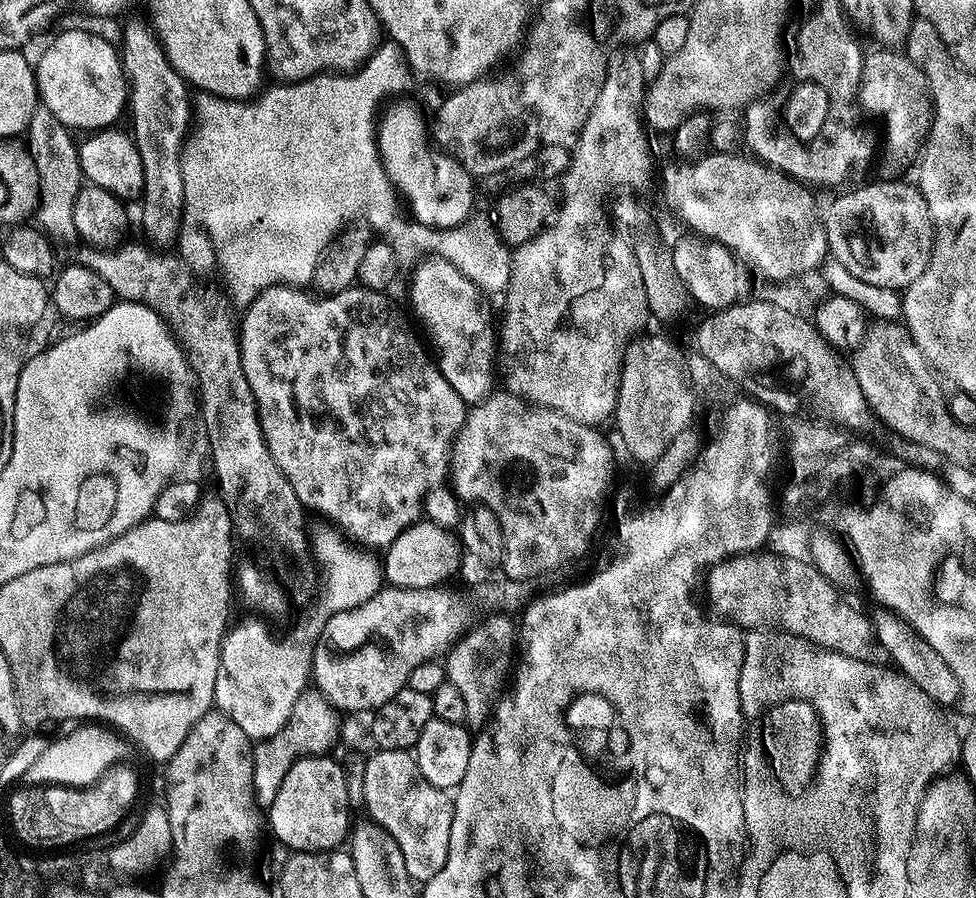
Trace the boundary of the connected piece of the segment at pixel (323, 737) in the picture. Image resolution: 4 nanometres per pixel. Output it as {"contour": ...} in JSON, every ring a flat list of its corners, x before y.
{"contour":[[305,689,294,704,287,725,269,740,259,741,253,747,252,794,255,803,261,809,267,810,274,802,274,798,278,798,278,787,282,786,282,781,294,762,306,756,325,755,330,750,328,748,339,739,339,725,339,715,328,701,316,689]]}

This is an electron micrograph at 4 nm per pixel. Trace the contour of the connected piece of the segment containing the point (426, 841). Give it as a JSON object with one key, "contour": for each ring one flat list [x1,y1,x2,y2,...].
{"contour":[[376,750,365,760,368,760,364,764,367,819,388,832,398,844,413,881,427,882,446,866,453,797,445,789,430,786,430,782,422,778,422,770,418,770,418,762,411,751]]}

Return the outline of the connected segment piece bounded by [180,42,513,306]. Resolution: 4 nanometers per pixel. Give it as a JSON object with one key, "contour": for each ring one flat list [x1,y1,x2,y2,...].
{"contour":[[384,42,358,70,284,82,276,86,280,88,272,88,268,93,265,91,255,102,223,100,221,96,207,94,195,97,194,116,198,123,191,129,184,142,184,153,180,155,184,206,210,234,217,265,224,270,233,301,236,299,240,306,246,306,254,302,262,290,276,284,307,285,328,243,336,239,336,233,345,224,353,223,359,217,356,215,375,196,380,196,380,205,376,208,374,224,379,235,380,232,384,235,381,237,397,245,409,244,424,252,420,254,435,254,451,261,476,284,481,293,503,293,507,289,511,282,513,253,489,217,487,220,476,214,457,228,437,230,409,222,406,216,404,221,400,213,401,201,380,157,376,107,387,96,402,91,408,84,408,76,410,69,404,53,395,44]]}

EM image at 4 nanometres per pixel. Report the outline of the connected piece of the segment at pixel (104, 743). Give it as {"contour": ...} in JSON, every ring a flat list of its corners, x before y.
{"contour":[[90,722,79,725,66,736,53,739,39,760,30,767,24,777,27,785,62,784,72,787,88,787,98,781,118,763,126,762,133,747,119,734,103,725]]}

